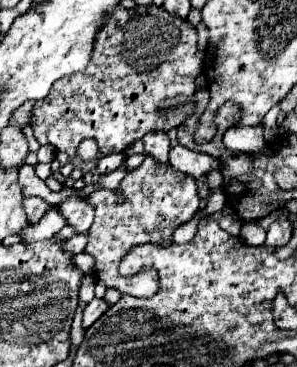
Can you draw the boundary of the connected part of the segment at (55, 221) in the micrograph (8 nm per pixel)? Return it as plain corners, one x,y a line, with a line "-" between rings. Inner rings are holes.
50,206
38,222
28,222
28,226
18,232
18,236
22,238
22,244
32,244
36,240
48,240
56,236
64,226
66,220
62,218
58,206

